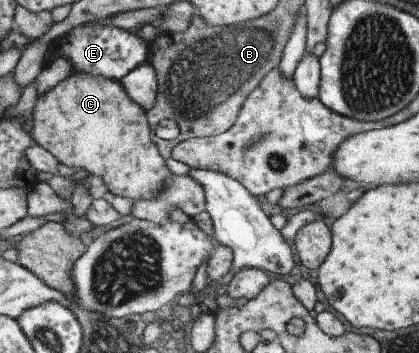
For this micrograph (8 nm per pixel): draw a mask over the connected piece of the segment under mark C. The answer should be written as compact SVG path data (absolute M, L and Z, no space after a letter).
M72 73L35 100L31 116L33 127L29 136L34 143L49 152L58 163L76 170L82 168L89 177L98 176L111 194L132 198L134 201L150 198L164 181L171 180L172 174L166 168L165 160L151 141L152 132L143 108L126 94L118 81Z

